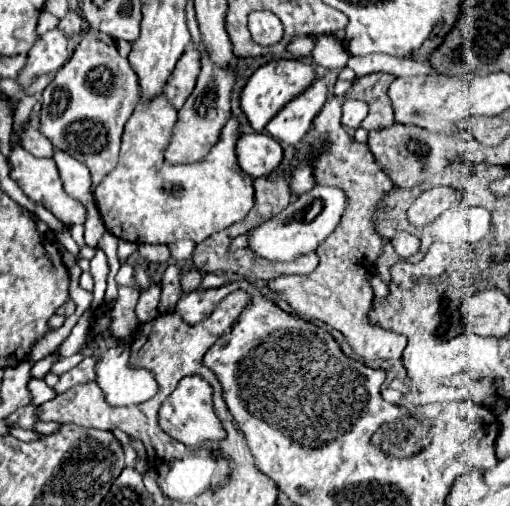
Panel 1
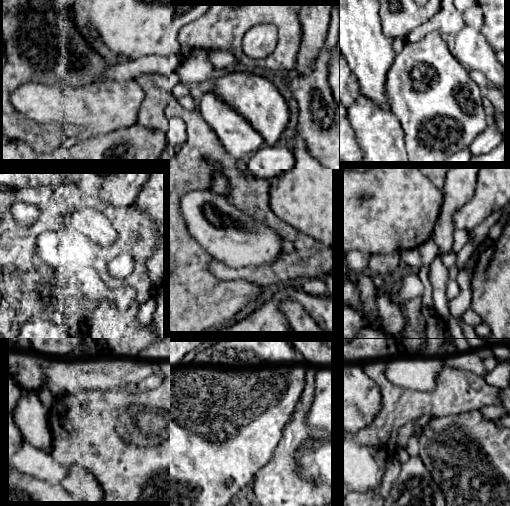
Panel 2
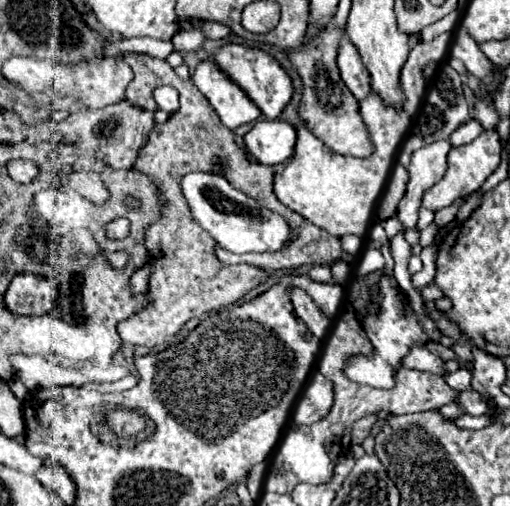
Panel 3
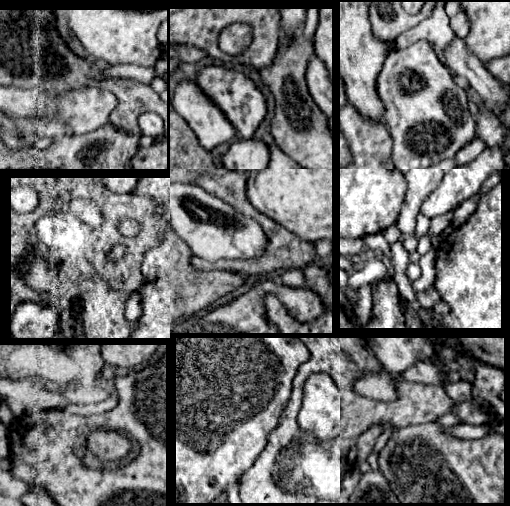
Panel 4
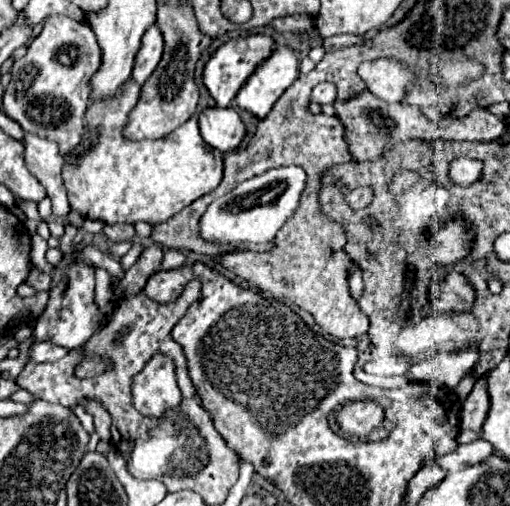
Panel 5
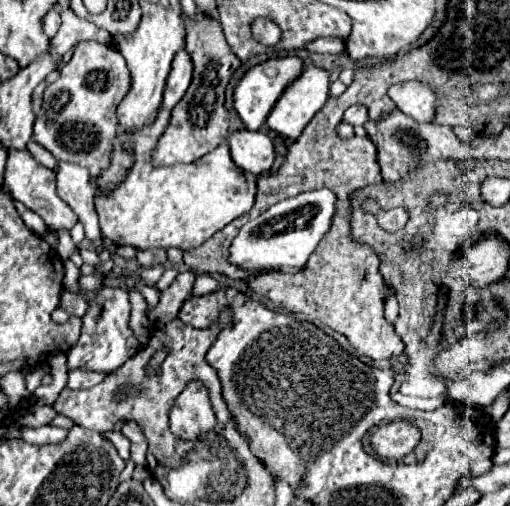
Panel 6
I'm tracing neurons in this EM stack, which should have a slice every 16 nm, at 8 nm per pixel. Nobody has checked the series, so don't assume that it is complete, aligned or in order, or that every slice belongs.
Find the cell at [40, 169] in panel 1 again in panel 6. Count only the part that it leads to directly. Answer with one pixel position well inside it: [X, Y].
[35, 185]

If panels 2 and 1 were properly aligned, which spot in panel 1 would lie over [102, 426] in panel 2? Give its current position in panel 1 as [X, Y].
[444, 437]

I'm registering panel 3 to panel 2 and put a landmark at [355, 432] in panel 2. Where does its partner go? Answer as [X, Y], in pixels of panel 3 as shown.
[307, 425]

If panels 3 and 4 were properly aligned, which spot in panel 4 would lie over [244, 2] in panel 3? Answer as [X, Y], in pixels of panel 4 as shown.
[221, 24]

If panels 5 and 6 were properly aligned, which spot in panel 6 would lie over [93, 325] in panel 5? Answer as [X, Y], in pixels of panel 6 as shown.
[127, 350]

